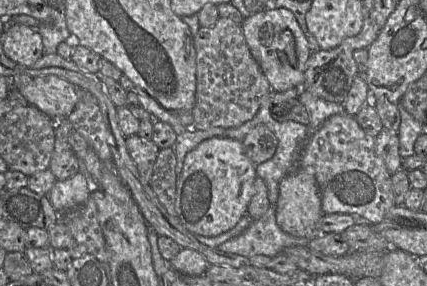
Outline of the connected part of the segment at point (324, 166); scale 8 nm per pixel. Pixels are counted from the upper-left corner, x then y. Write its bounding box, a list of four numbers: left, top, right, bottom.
[299,112,396,224]

